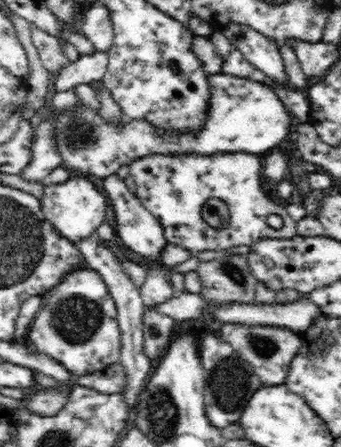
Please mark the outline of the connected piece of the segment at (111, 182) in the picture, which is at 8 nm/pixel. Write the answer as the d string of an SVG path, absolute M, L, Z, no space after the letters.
M116 175L104 178L102 182L102 190L106 192L106 198L110 200L110 206L114 208L114 226L116 226L116 234L120 236L120 240L134 252L142 254L147 260L159 262L161 250L168 244L164 236L164 229L158 223L158 220L151 212L140 202L140 199L132 193L121 178Z

